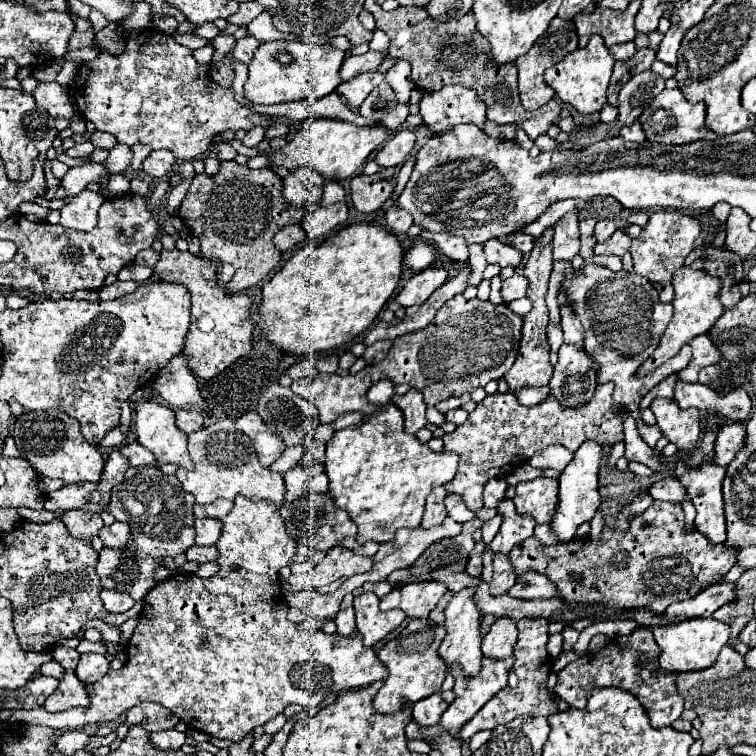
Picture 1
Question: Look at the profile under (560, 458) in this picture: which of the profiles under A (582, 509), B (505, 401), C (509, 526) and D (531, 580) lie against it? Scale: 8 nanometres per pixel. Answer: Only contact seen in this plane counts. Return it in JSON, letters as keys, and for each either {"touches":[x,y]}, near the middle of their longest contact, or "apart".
{"A":{"touches":[569,462]},"B":{"touches":[549,446]},"C":"apart","D":"apart"}

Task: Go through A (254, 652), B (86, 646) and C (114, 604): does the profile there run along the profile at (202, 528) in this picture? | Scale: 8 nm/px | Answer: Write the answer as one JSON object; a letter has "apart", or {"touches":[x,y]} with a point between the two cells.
{"A":{"touches":[220,533]},"B":"apart","C":"apart"}

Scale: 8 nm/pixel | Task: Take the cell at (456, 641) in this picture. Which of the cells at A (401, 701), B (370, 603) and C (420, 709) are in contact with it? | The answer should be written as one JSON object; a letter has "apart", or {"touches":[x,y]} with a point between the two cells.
{"A":{"touches":[439,646]},"B":"apart","C":"apart"}

